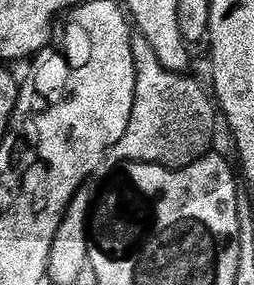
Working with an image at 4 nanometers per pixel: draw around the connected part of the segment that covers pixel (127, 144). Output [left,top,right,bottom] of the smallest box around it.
[108,39,216,165]

